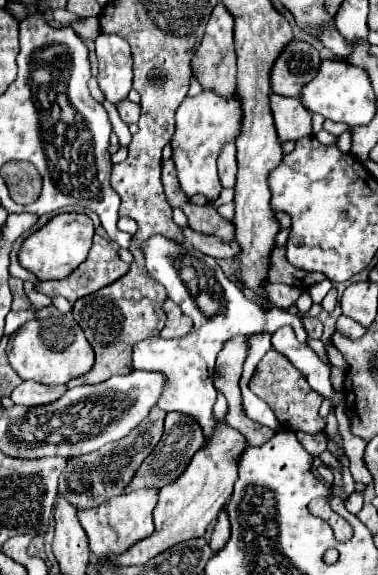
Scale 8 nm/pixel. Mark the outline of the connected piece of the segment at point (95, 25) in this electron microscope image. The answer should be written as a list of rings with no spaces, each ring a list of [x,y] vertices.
[[[89,17],[89,19],[83,19],[83,21],[73,21],[69,25],[83,39],[91,39],[93,41],[99,35],[99,21],[97,21],[97,17]]]

